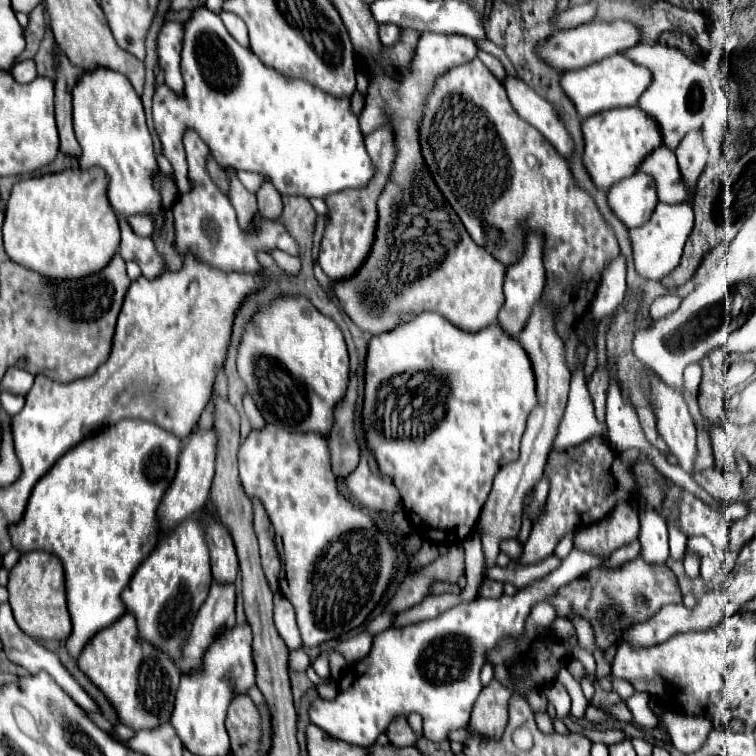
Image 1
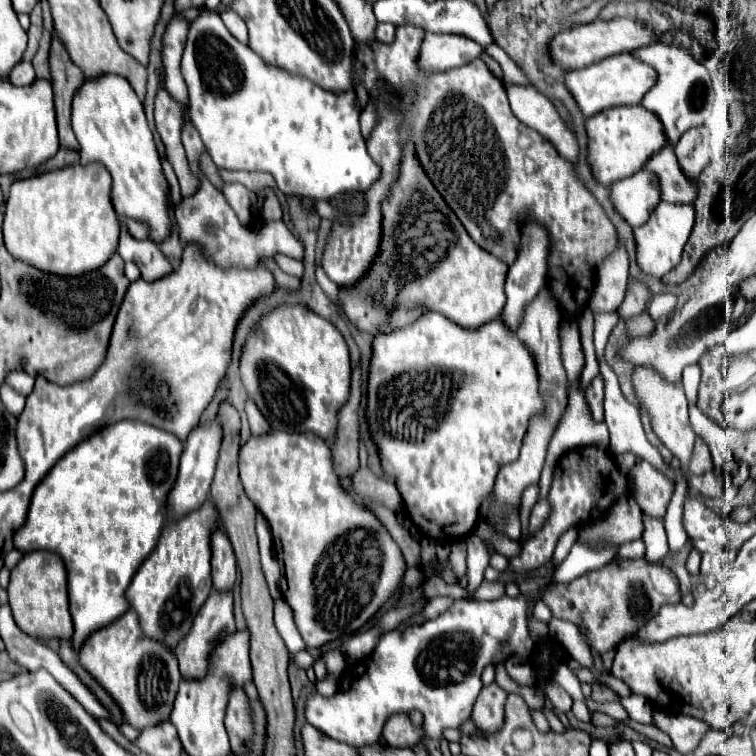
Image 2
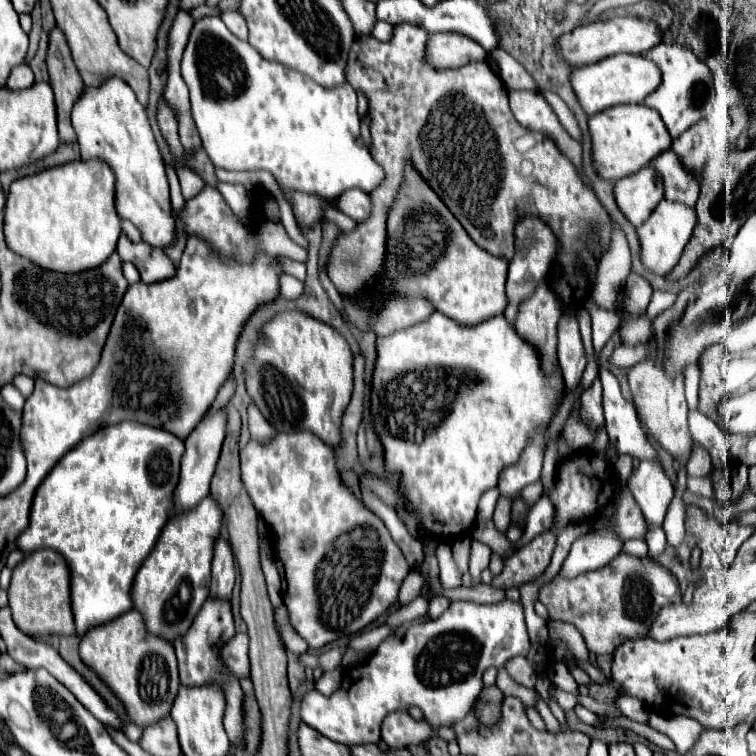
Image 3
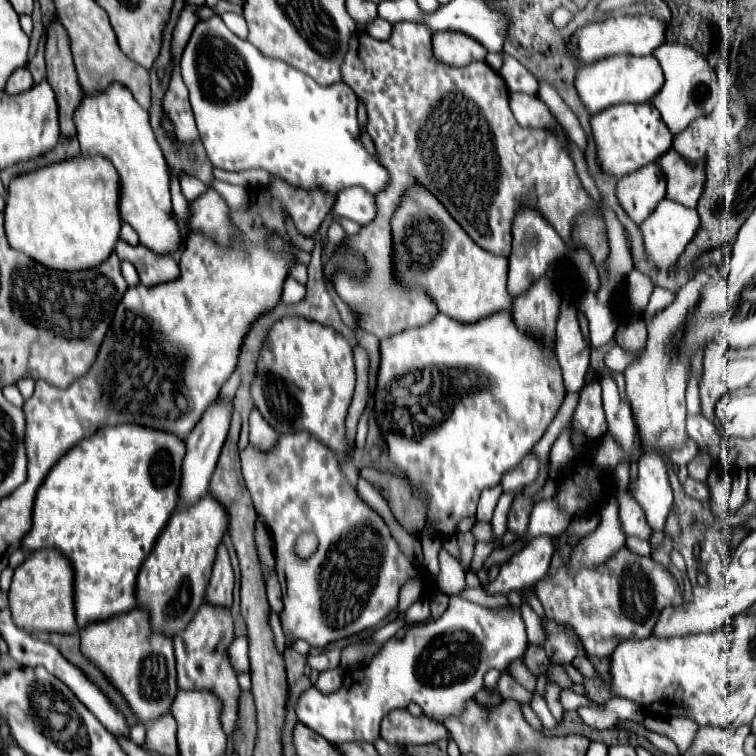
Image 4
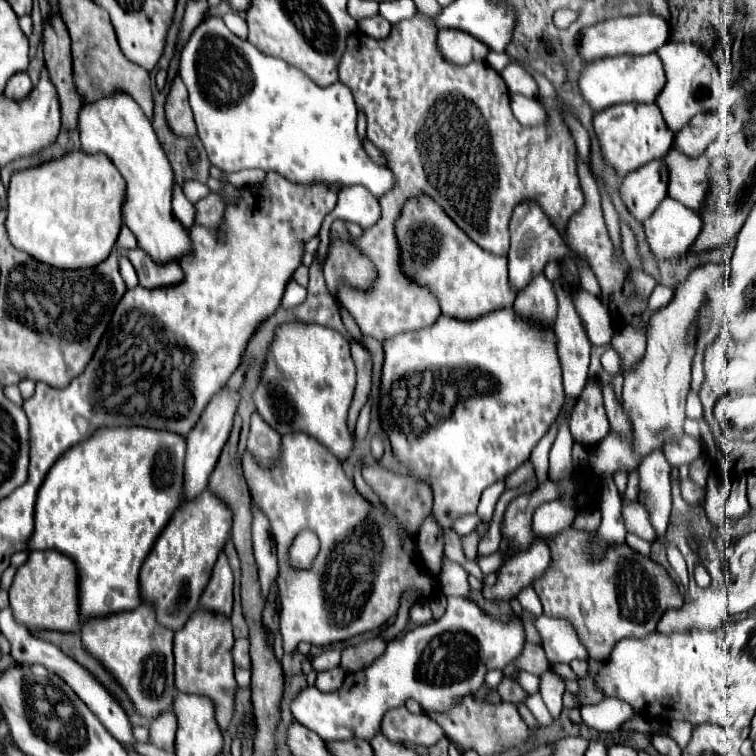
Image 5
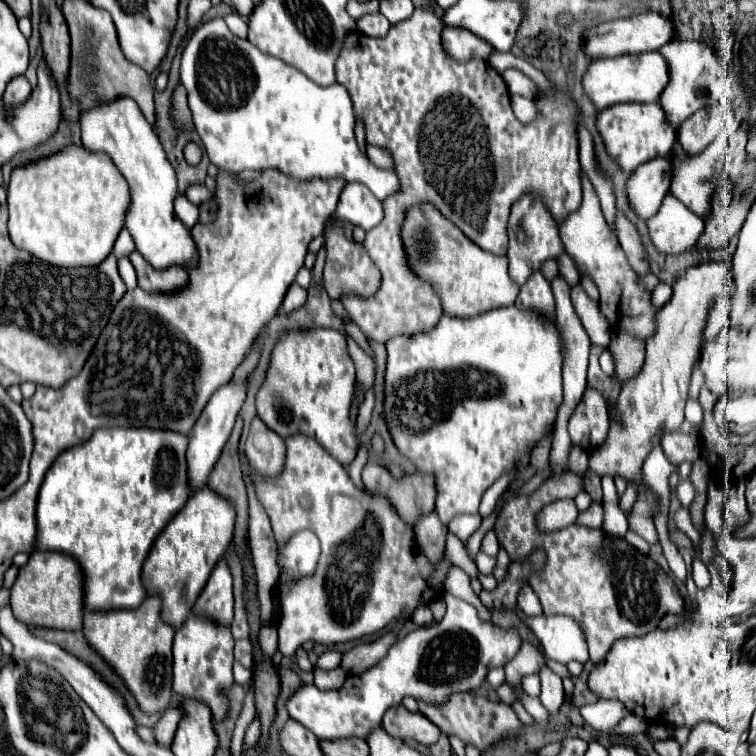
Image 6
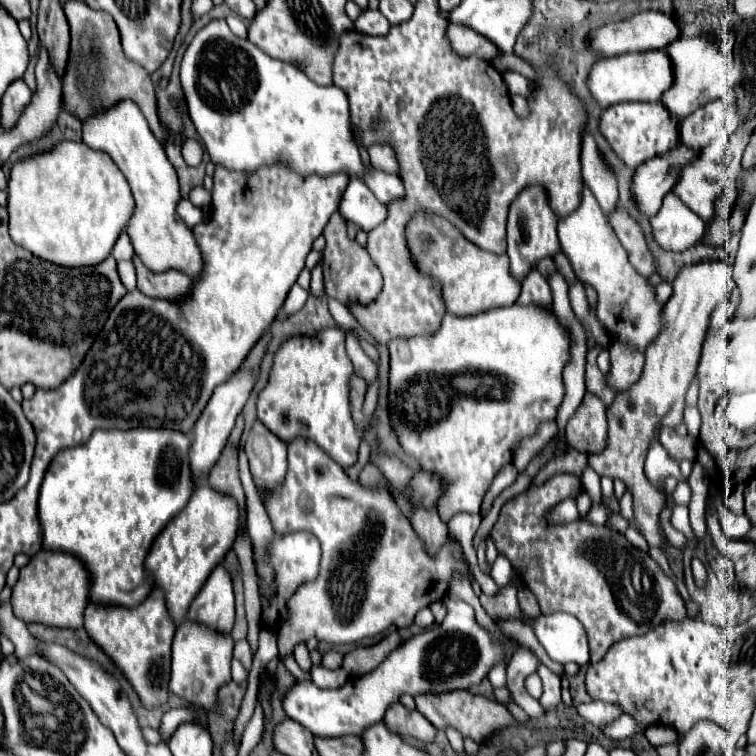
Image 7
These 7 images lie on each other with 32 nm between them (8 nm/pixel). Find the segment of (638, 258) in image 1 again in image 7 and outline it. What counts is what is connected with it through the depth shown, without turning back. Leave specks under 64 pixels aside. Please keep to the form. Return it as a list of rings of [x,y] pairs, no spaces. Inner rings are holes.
[[[670,192],[658,214],[650,220],[656,242],[662,248],[682,252],[694,246],[706,232],[706,222],[696,216],[674,192]]]

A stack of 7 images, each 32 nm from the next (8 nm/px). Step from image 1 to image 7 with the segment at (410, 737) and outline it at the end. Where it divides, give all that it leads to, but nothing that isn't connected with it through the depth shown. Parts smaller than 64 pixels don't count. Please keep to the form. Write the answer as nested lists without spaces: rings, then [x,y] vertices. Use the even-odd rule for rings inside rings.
[[[394,702],[388,706],[386,714],[384,714],[384,722],[388,724],[388,728],[400,736],[410,734],[422,742],[432,742],[436,736],[436,728],[432,724],[428,724],[428,720],[424,720],[424,716],[420,716],[418,712],[410,712],[406,710],[400,702]]]

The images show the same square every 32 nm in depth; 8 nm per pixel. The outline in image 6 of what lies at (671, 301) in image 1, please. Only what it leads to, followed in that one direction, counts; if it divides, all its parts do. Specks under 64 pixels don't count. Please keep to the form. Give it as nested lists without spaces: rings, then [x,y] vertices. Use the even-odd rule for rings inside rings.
[[[660,282],[660,284],[654,288],[654,292],[652,292],[652,302],[654,302],[654,306],[662,308],[662,306],[670,300],[670,296],[672,296],[672,286]]]

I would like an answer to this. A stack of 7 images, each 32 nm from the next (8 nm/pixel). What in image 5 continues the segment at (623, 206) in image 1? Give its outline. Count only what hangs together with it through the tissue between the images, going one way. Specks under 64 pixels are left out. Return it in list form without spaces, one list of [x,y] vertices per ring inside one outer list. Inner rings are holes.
[[[652,160],[630,172],[624,178],[620,194],[624,196],[624,204],[636,216],[636,220],[644,222],[648,216],[652,216],[668,194],[668,170],[664,160]]]

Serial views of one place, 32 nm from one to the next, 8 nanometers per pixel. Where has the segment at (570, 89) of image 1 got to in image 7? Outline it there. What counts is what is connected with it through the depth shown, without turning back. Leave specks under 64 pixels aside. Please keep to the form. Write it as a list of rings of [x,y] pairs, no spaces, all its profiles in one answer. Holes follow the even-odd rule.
[[[664,50],[604,58],[592,68],[592,76],[588,76],[588,88],[602,108],[608,108],[618,102],[658,102],[662,94],[672,86],[672,82],[674,70]]]

